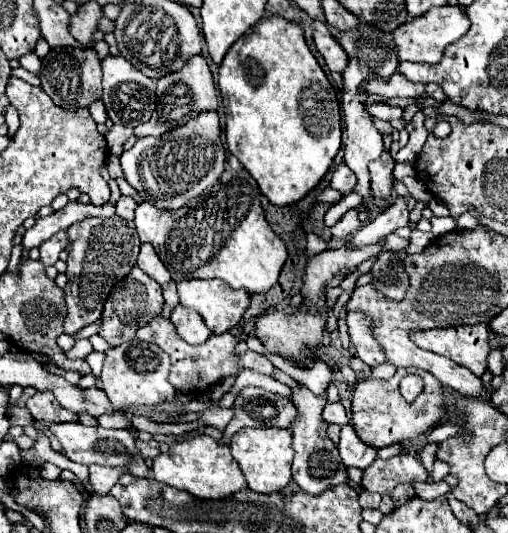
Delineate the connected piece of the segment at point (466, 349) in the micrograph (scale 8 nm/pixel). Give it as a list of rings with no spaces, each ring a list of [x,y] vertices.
[[[486,324],[414,330],[410,332],[410,340],[422,350],[448,356],[476,376],[480,377],[486,372],[486,358],[490,354]]]

